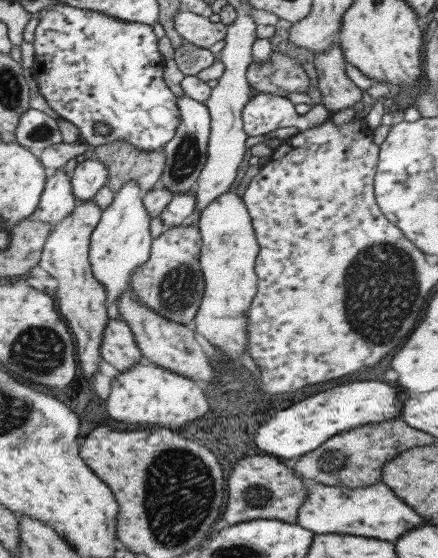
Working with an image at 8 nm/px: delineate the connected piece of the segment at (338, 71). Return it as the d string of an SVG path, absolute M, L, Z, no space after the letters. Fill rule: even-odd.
M333 41L325 52L313 55L313 67L316 69L321 94L320 105L325 109L325 118L361 101L362 90L349 79L343 68L345 65L337 41Z

